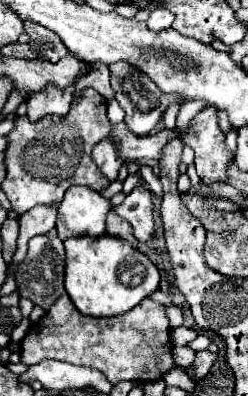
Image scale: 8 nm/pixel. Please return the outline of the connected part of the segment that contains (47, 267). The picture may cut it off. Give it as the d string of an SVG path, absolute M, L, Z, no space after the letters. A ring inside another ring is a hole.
M54 230L46 232L46 236L36 236L28 242L28 256L22 260L18 274L16 274L16 284L18 290L24 298L30 298L34 304L42 306L46 312L50 310L50 306L64 296L64 244L58 238L58 234Z

